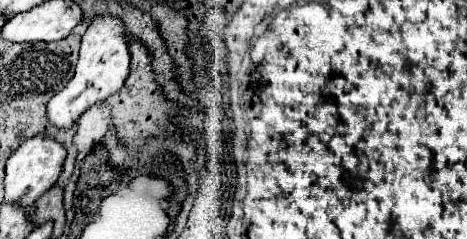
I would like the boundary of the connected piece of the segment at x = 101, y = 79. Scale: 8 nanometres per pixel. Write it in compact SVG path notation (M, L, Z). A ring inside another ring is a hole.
M99 17L93 19L93 23L87 27L81 49L79 49L79 61L75 67L73 79L67 83L65 89L61 89L49 103L47 103L47 119L51 125L59 129L71 129L77 119L89 111L93 105L107 101L109 97L117 95L129 75L129 53L123 37L123 27L117 17Z

